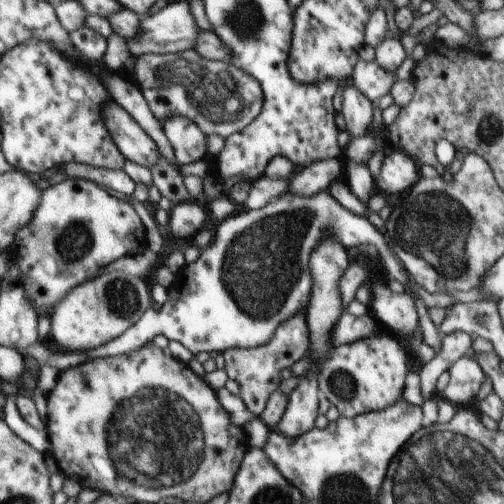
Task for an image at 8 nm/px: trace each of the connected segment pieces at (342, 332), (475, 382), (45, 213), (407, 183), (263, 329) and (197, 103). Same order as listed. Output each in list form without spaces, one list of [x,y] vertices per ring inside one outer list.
[[[352,314],[340,316],[336,326],[331,330],[331,344],[334,347],[352,344],[374,335],[374,320],[368,316],[354,318]]]
[[[472,355],[460,357],[453,362],[449,368],[449,375],[449,382],[440,394],[444,400],[458,406],[476,400],[476,394],[486,380],[486,373]]]
[[[64,178],[62,182],[43,190],[31,222],[28,224],[30,234],[21,236],[14,261],[21,270],[21,284],[39,318],[43,315],[50,317],[55,311],[55,304],[74,290],[75,286],[85,283],[92,276],[102,276],[115,260],[135,255],[147,244],[144,224],[130,202],[124,202],[123,197],[114,198],[95,181],[90,182],[88,179]]]
[[[394,151],[383,160],[381,171],[374,174],[376,190],[386,195],[408,190],[420,180],[420,166],[405,152]]]
[[[285,192],[262,208],[228,215],[216,228],[216,234],[211,239],[210,245],[206,247],[206,250],[200,250],[202,254],[199,258],[193,263],[186,263],[175,272],[174,280],[167,288],[168,298],[160,310],[148,309],[134,327],[129,328],[116,340],[111,340],[102,347],[90,349],[87,351],[87,356],[97,359],[128,354],[143,347],[146,343],[152,342],[158,334],[166,336],[169,340],[180,342],[194,356],[210,352],[222,354],[224,351],[234,350],[236,347],[251,349],[268,344],[279,324],[296,316],[296,312],[306,312],[310,294],[312,294],[312,274],[308,268],[308,258],[310,258],[310,252],[318,246],[316,242],[320,242],[324,234],[332,236],[332,240],[340,242],[344,248],[360,246],[360,244],[376,246],[380,250],[380,256],[382,256],[380,260],[384,264],[386,274],[390,278],[400,280],[405,286],[405,292],[410,288],[415,290],[428,309],[433,306],[451,307],[456,304],[448,293],[430,294],[418,284],[412,285],[409,282],[408,274],[402,272],[400,262],[394,258],[390,248],[386,246],[386,238],[364,216],[356,216],[356,214],[348,212],[328,192],[318,192],[310,198],[294,194],[294,192]]]
[[[194,49],[183,53],[166,53],[159,55],[148,53],[137,58],[135,74],[124,73],[145,96],[152,114],[162,123],[174,115],[188,117],[195,121],[205,133],[220,134],[224,138],[240,132],[244,127],[255,119],[263,110],[266,99],[263,87],[256,77],[248,74],[245,70],[219,60],[205,59]]]

